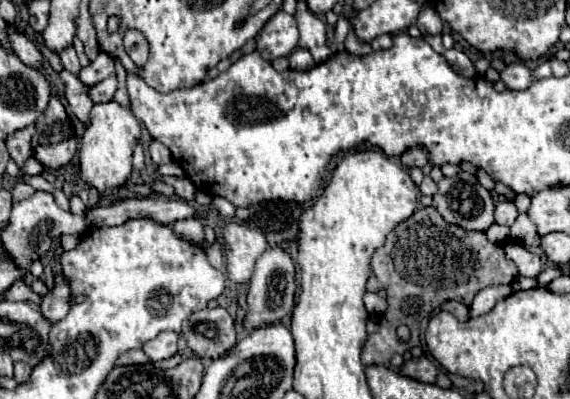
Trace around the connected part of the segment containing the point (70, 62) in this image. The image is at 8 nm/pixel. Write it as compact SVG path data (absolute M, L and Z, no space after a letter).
M71 45L71 47L65 47L63 51L59 51L59 57L61 57L61 63L63 63L63 67L65 67L67 71L71 71L73 75L77 75L77 73L81 71L81 67L79 67L79 61L77 61L77 55L75 55L75 49L73 49L73 45Z

